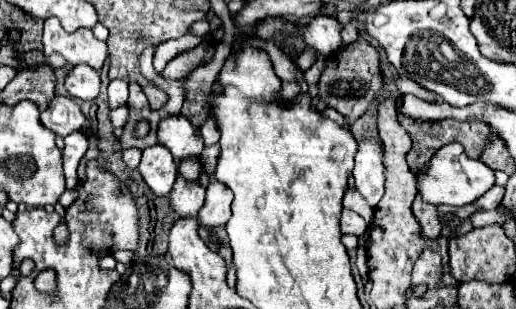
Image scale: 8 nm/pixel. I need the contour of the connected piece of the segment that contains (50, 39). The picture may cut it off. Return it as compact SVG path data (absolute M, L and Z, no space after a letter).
M48 18L44 22L44 54L52 52L62 54L70 64L88 64L94 70L100 70L106 62L108 48L106 42L98 40L92 30L80 28L76 32L66 32L56 18Z

